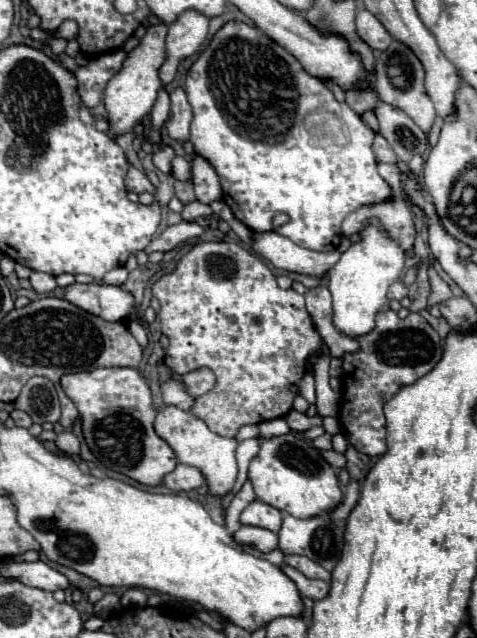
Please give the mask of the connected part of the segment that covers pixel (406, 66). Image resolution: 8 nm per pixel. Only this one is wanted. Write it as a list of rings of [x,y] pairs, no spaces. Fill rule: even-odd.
[[[394,40],[390,44],[390,48],[378,56],[378,60],[374,64],[374,72],[376,72],[376,90],[378,90],[380,98],[386,104],[392,104],[392,106],[404,110],[422,128],[422,132],[428,134],[434,124],[436,112],[434,112],[434,104],[432,104],[430,96],[424,90],[424,68],[422,68],[420,60],[414,56],[414,52]]]

